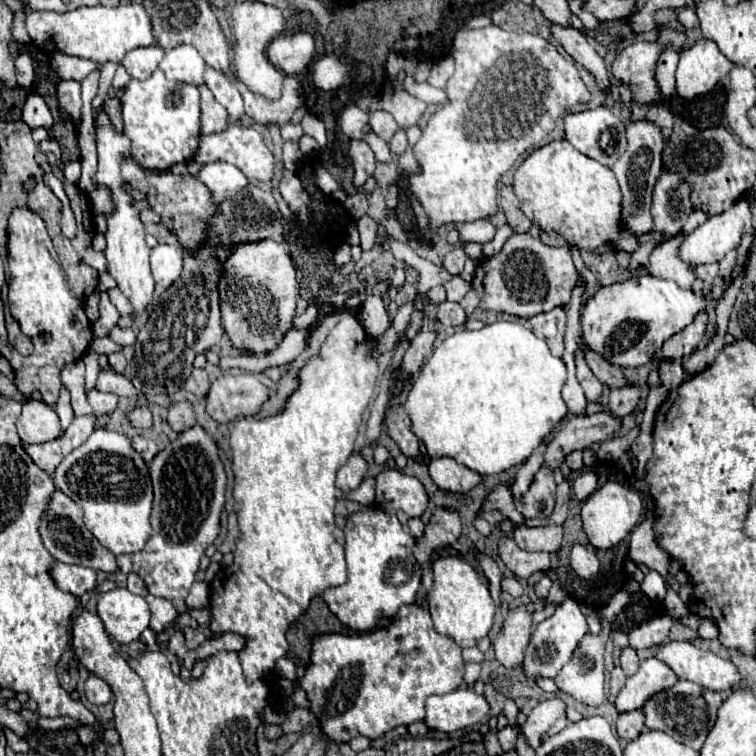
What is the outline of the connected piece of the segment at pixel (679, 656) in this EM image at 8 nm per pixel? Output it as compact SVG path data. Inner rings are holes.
M700 638L693 641L666 642L666 644L662 644L662 646L656 650L654 656L656 656L658 660L662 660L664 664L668 664L668 666L676 672L678 680L692 680L692 682L696 682L696 684L700 684L702 688L708 688L708 690L720 692L720 690L728 690L728 688L732 688L734 684L738 684L738 682L740 682L740 674L738 674L736 666L734 666L728 658L720 658L720 656L712 654L710 650L700 648L700 644Z

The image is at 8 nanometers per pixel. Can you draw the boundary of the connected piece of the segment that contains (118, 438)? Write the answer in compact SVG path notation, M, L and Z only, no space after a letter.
M94 428L90 438L72 450L56 468L54 484L66 496L70 496L84 510L84 524L92 534L114 554L130 554L144 548L146 540L154 534L150 526L150 510L152 510L152 482L148 474L148 466L142 456L132 448L128 436L104 428Z

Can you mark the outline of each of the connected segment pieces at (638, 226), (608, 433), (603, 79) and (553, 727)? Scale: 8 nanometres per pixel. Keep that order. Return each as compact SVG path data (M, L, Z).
M646 120L632 122L626 130L626 138L628 138L628 148L612 164L612 172L616 174L620 190L622 190L622 224L634 236L640 236L640 234L652 230L652 226L654 226L650 206L652 206L654 184L662 172L660 156L662 156L662 148L664 148L664 138L660 134L660 128Z
M596 412L592 416L570 416L552 436L544 452L544 466L548 470L560 468L570 452L586 450L592 444L610 440L618 426L618 420L608 412Z
M550 24L550 32L562 44L562 48L596 78L598 86L606 90L610 84L610 72L602 56L598 56L596 50L586 42L586 36L576 28L560 24Z
M554 696L554 698L548 698L548 700L540 702L528 714L528 720L520 730L526 736L528 744L532 748L538 748L546 738L554 736L556 732L560 732L566 726L568 726L566 702L562 702L560 698Z

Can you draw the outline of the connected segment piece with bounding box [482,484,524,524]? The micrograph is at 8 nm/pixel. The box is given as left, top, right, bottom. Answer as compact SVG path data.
M498 485L498 488L494 492L490 492L486 496L486 502L482 504L484 510L499 510L510 520L514 520L516 524L522 524L524 522L524 516L516 510L514 500L512 498L512 492L509 485Z

